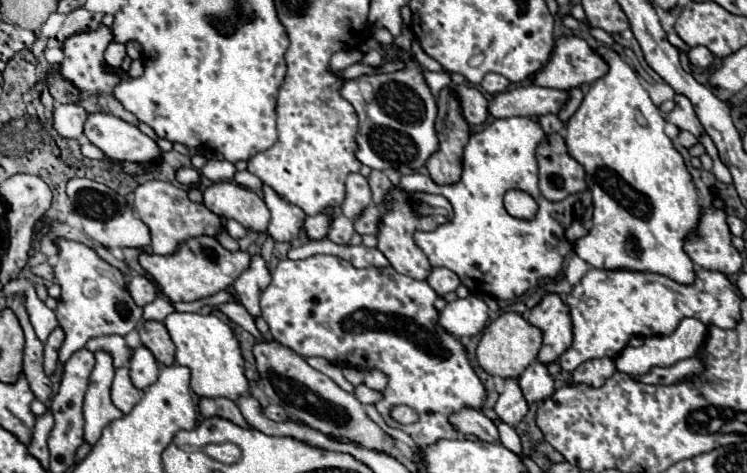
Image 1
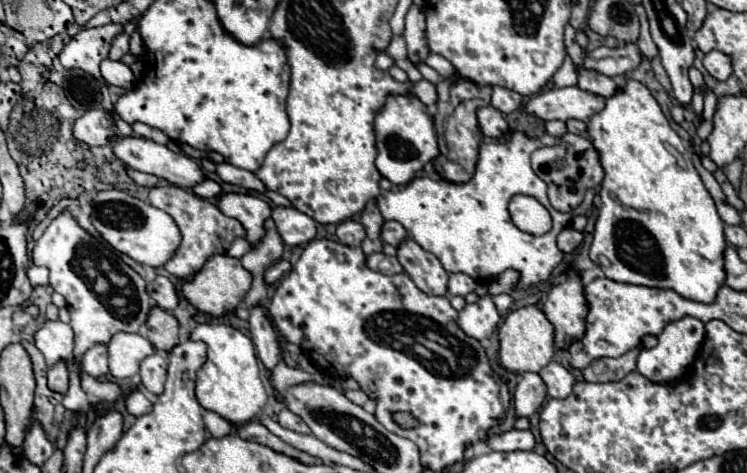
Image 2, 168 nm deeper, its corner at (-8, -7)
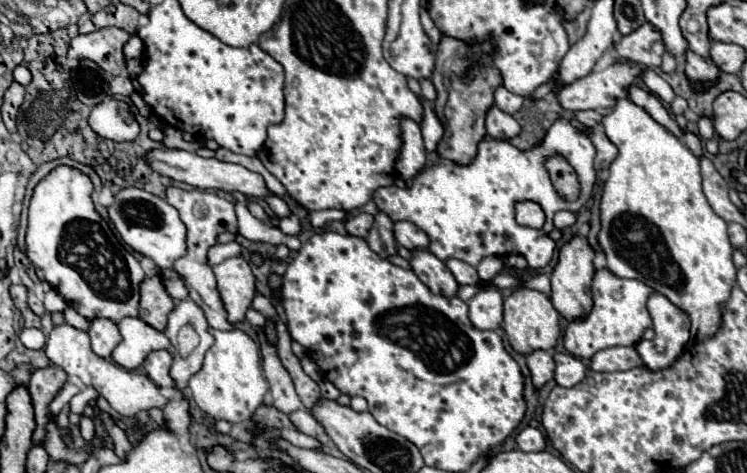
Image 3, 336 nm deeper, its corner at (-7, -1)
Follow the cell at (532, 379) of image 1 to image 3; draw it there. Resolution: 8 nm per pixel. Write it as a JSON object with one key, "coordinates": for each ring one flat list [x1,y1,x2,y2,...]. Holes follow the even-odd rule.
{"coordinates":[[553,353,553,357,555,357,555,363,557,363,557,369,555,369,557,385,573,387,585,377,587,367,579,357,569,355,569,353]]}

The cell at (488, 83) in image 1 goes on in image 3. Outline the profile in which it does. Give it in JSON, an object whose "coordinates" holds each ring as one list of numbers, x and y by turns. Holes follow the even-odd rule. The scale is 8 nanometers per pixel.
{"coordinates":[[499,87,499,89,495,91,495,105,497,105,501,111,505,111,505,113,515,115,515,113,521,109,521,105,523,105,523,97,509,93,505,87]]}

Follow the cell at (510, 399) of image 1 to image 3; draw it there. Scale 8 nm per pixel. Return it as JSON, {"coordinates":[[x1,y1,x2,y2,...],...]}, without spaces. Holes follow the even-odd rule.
{"coordinates":[[537,349,537,351,529,353,529,355,527,355,527,365,529,365,529,369,531,369,533,385,535,385,535,387,543,387,549,379,553,379,555,359,553,359,551,351]]}

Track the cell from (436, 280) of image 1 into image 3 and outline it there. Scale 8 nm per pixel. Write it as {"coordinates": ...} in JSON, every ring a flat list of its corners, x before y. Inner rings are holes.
{"coordinates":[[451,257,451,259,447,259,447,261,445,261,445,265,451,269,451,273,455,275,455,279,457,279,457,283,459,283,459,285,475,285,475,283,479,281,477,269,475,269,475,267,471,267,469,263,461,261,461,259]]}

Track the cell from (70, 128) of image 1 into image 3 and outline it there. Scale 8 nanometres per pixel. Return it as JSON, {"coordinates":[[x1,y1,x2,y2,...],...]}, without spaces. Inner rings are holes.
{"coordinates":[[105,99,89,115,93,131,111,141,133,141,139,135,139,123,125,101]]}

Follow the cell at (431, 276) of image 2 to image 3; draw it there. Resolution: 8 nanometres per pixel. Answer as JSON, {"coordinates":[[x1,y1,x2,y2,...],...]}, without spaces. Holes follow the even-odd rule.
{"coordinates":[[413,251,411,265,415,275,435,295,445,295,445,297,457,295,459,283,453,279,453,273,447,269,447,265,441,259,437,259,431,251]]}

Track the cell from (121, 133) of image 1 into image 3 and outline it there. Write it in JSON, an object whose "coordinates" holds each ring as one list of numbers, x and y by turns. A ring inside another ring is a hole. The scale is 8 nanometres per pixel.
{"coordinates":[[153,149,151,153,147,153,147,159,151,163,151,167,161,173,167,175,169,179,175,181,183,181,191,187,197,189,223,189,223,191,239,191,243,195,251,195,251,197,267,197,271,195,271,191,265,185,265,179,259,173,253,173,249,169,245,169,243,165,235,165,235,163,225,163,219,159,203,159,197,153,189,153,189,151,177,151,177,149]]}

